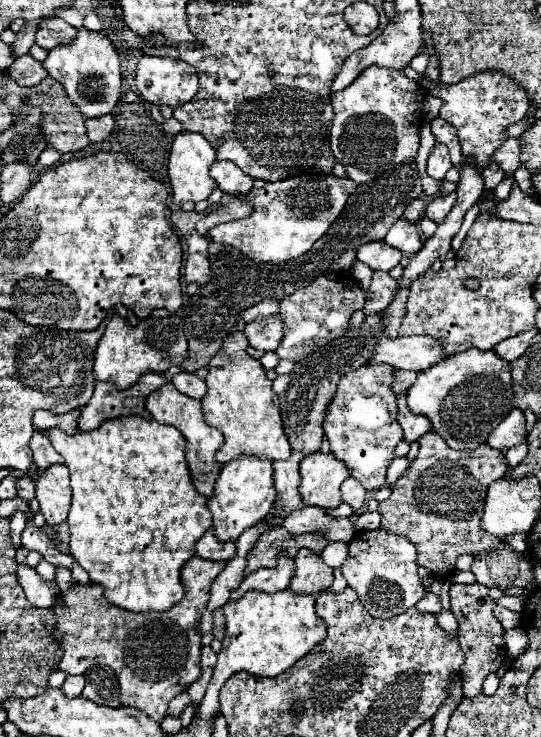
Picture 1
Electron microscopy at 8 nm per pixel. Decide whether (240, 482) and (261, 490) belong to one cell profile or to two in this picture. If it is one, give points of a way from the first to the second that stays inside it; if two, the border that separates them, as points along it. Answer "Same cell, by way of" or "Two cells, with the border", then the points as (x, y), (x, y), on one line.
Same cell, by way of (260, 492)

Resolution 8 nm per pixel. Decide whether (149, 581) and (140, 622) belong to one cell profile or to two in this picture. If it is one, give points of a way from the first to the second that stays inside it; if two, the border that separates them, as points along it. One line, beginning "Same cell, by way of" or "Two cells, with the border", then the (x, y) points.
Two cells, with the border (116, 605), (133, 613), (163, 612), (172, 607)

